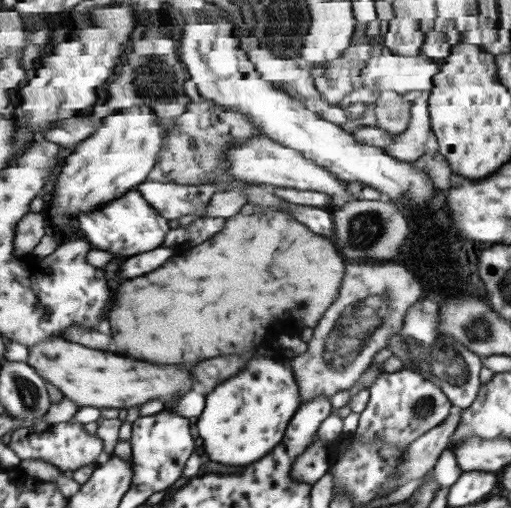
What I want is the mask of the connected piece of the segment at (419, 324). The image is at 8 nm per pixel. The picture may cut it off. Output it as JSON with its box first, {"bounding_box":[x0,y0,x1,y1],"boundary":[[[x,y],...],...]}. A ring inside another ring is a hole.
{"bounding_box":[386,301,485,410],"boundary":[[[416,301],[406,315],[402,330],[388,338],[386,348],[395,357],[397,366],[420,373],[420,376],[440,386],[451,402],[466,410],[478,399],[482,388],[481,373],[485,368],[483,358],[469,352],[467,346],[454,338],[441,336],[438,326],[440,326],[440,312],[426,312],[422,303]]]}

